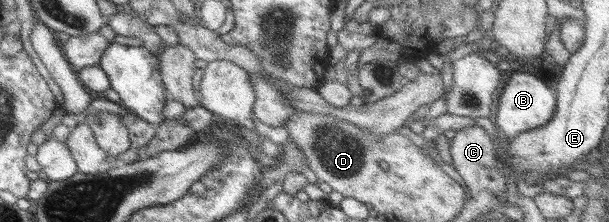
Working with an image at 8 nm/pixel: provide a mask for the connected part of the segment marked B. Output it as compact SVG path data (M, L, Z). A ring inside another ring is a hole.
M524 69L510 76L503 92L497 100L497 110L495 110L495 125L499 131L503 132L509 138L516 137L521 132L543 126L556 112L556 94L555 90L549 88L545 82L540 79L539 71L533 69Z

